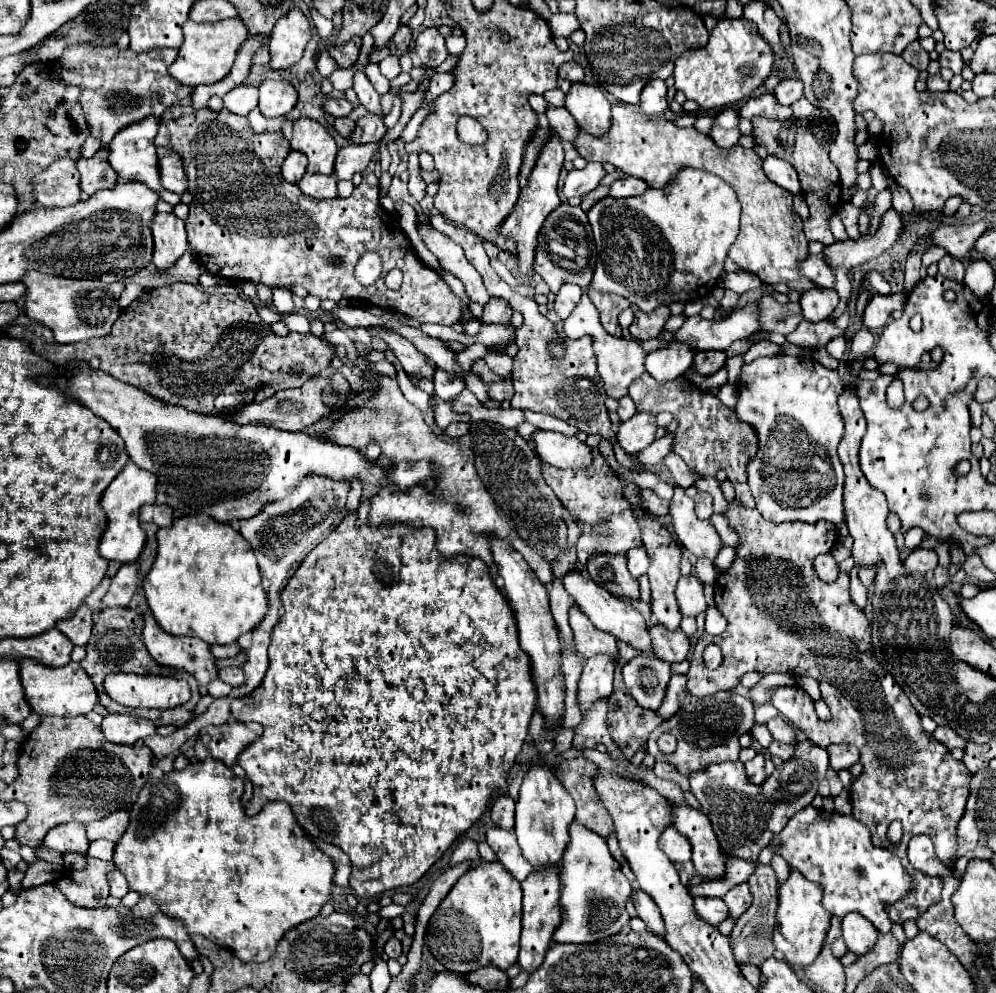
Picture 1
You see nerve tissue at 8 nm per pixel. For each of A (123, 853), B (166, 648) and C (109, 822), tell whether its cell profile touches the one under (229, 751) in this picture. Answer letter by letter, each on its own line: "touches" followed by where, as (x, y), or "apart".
A: touches (215, 758)
B: apart
C: apart

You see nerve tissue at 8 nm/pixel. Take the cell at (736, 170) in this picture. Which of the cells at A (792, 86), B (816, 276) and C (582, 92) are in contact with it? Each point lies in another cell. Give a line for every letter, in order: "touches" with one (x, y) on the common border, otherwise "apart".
A: apart
B: touches (802, 273)
C: touches (598, 135)

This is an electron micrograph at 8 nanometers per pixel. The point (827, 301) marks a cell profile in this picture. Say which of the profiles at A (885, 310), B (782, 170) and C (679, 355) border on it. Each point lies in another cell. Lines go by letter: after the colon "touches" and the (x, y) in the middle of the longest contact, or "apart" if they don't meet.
A: apart
B: apart
C: apart

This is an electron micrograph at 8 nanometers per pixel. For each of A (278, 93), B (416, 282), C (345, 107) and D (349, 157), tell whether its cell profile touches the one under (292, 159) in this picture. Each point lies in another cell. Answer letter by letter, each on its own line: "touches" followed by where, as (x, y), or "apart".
A: apart
B: touches (281, 170)
C: apart
D: apart

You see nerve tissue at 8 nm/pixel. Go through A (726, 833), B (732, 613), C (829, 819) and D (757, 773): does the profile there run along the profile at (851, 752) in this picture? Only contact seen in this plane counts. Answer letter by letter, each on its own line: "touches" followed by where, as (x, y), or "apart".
A: touches (828, 758)
B: touches (847, 743)
C: apart
D: apart

